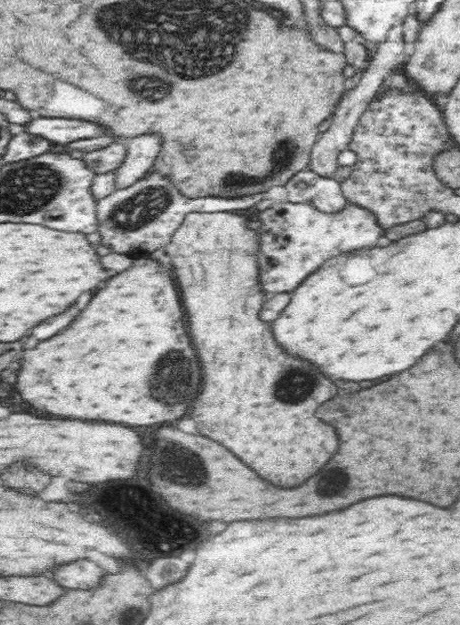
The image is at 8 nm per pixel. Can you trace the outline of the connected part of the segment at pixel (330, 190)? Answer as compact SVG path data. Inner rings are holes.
M309 168L295 172L283 186L288 200L294 204L314 201L323 211L337 211L346 202L339 181L333 177L322 178Z

